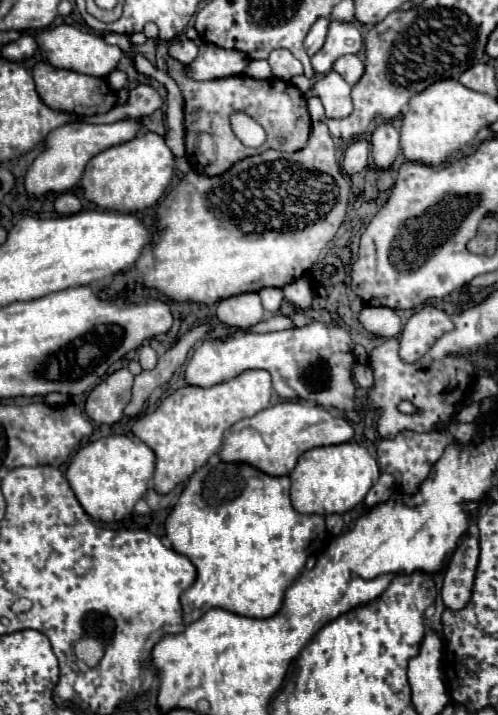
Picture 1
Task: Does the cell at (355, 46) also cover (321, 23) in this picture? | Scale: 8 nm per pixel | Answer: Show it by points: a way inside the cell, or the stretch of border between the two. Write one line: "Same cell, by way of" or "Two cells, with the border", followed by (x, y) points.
Two cells, with the border (311, 57), (314, 56), (316, 52), (320, 51), (320, 48), (322, 48), (324, 42), (326, 41), (330, 18)

